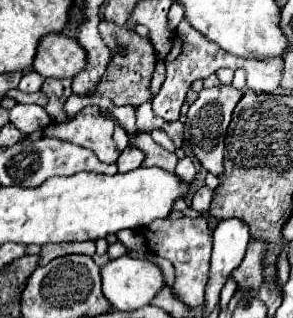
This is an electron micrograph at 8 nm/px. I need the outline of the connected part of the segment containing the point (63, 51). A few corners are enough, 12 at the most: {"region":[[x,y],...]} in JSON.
{"region":[[64,34],[38,44],[34,70],[74,78],[86,68],[84,48]]}

